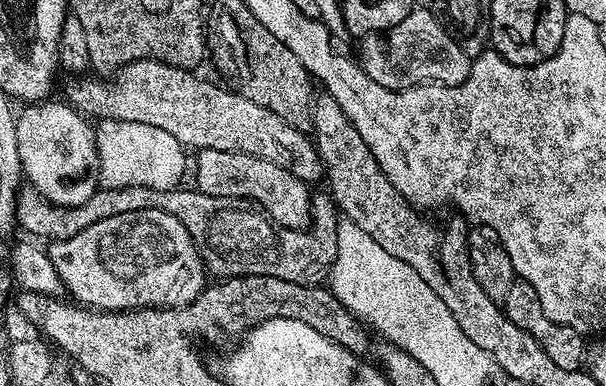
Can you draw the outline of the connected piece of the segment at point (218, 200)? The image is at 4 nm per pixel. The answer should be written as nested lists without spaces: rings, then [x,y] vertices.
[[[23,187],[18,191],[18,216],[17,224],[23,225],[31,238],[42,236],[50,237],[51,242],[63,241],[72,235],[80,235],[92,223],[100,223],[102,217],[115,217],[125,213],[135,213],[145,209],[159,209],[170,215],[176,215],[187,230],[190,238],[204,254],[207,270],[211,274],[222,273],[223,278],[247,277],[248,275],[260,275],[261,277],[279,277],[288,283],[300,283],[301,285],[321,286],[329,278],[330,269],[334,266],[336,259],[336,231],[340,220],[340,210],[334,203],[329,192],[315,192],[312,197],[312,230],[304,229],[284,229],[274,224],[265,213],[246,203],[239,203],[233,197],[213,197],[198,192],[197,188],[182,189],[153,189],[152,187],[124,187],[123,189],[99,188],[92,195],[92,199],[87,199],[85,203],[80,203],[76,207],[64,207],[54,205],[40,191],[33,187]]]

